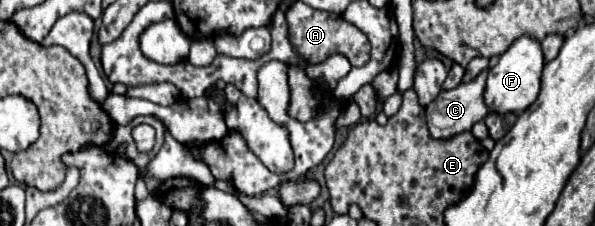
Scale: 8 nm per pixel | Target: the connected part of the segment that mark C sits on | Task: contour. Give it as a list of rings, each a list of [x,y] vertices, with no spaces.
[[[488,70],[478,74],[472,82],[460,84],[454,90],[442,90],[438,98],[428,104],[428,130],[434,138],[450,138],[472,130],[478,120],[484,120],[488,106],[484,104],[484,84]]]

